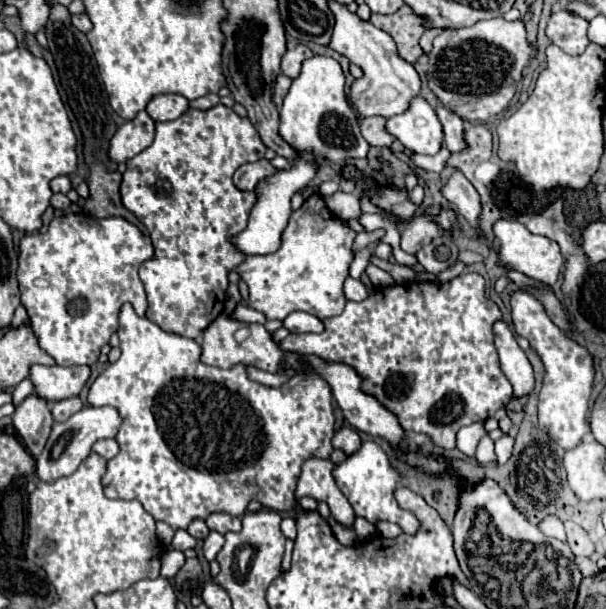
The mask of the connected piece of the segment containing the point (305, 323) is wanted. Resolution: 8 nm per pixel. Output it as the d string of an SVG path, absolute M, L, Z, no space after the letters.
M291 312L285 320L283 320L283 328L287 328L289 332L321 332L323 330L323 322L307 312Z

